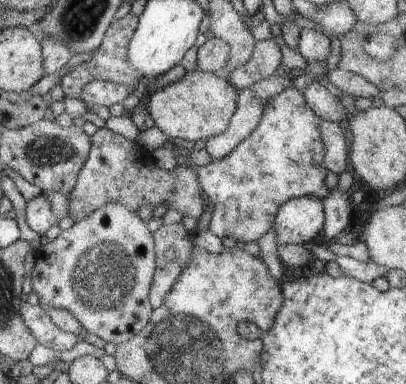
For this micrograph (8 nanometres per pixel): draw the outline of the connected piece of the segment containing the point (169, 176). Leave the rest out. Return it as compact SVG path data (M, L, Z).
M105 127L98 129L90 139L92 145L87 160L80 170L74 189L68 194L68 216L75 223L109 203L119 203L136 213L141 207L155 208L165 204L184 217L196 219L205 211L206 202L201 195L202 186L196 173L196 168L211 161L209 153L203 148L192 150L188 165L177 165L175 170L166 171L157 166L150 152L143 146Z

